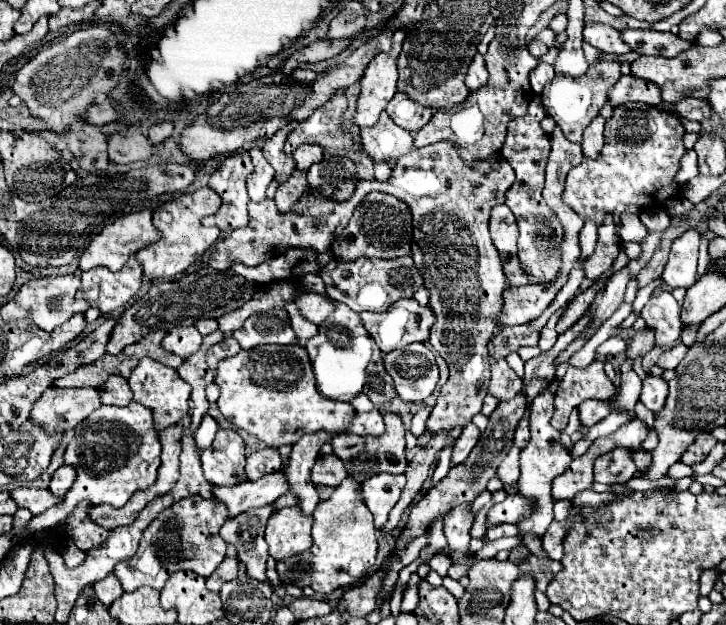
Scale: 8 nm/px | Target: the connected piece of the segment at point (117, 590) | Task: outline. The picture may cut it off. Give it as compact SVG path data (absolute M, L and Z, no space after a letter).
M109 573L109 577L105 577L103 581L95 583L95 593L105 605L109 605L113 599L123 595L123 589L121 589L121 583L117 581L115 573Z

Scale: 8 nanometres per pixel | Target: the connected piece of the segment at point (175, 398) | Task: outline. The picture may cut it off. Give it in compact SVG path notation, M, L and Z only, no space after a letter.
M143 357L129 377L129 387L133 391L133 401L137 401L153 411L157 431L161 431L173 423L179 423L179 421L185 421L185 423L189 421L187 419L189 417L187 401L189 401L191 389L189 389L189 383L185 383L173 367L167 367L167 365L161 365L159 361Z

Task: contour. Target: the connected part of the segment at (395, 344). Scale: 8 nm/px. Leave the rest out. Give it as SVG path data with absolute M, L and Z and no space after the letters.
M401 299L385 313L361 313L363 325L383 353L401 349L415 341L427 341L435 313L429 305L419 305L415 299Z

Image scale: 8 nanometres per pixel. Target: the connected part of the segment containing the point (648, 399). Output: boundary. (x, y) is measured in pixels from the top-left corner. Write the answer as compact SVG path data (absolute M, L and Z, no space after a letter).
M647 377L643 381L641 391L643 405L653 413L659 413L665 407L665 399L667 399L667 383L661 377Z

